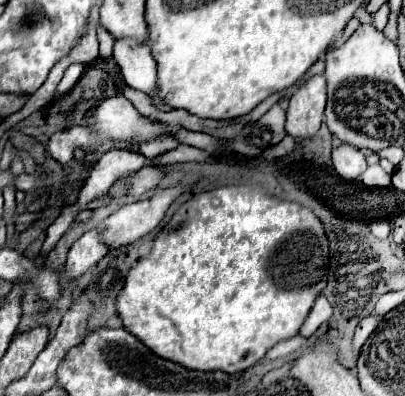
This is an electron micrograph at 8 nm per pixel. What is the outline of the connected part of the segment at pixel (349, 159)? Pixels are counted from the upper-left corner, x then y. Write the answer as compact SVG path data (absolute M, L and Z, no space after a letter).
M341 144L341 146L333 148L331 158L333 158L333 168L345 180L357 180L367 168L367 160L361 154L361 150L351 148L347 144Z

